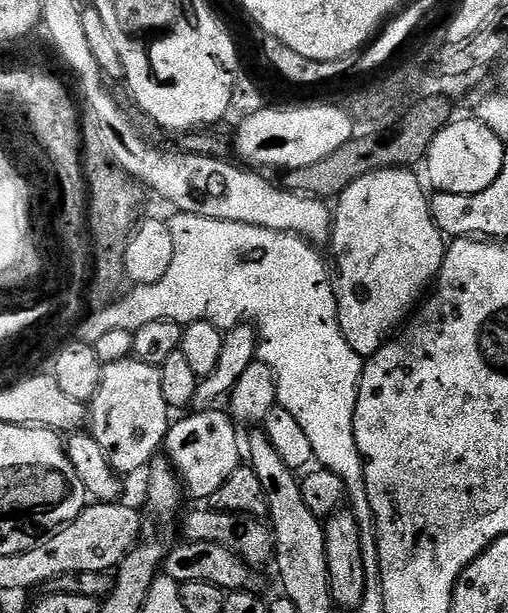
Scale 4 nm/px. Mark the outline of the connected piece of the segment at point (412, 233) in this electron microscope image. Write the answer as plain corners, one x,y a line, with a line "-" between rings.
384,168
363,174
363,178
351,182
351,186
347,186
347,190
343,190
335,200
331,264
335,269
332,282
339,310
339,326
343,330
343,338
347,338
347,346
362,358
374,356
410,319
415,305
430,291
443,266
447,240
431,218
430,197
425,196
426,185
415,173
407,168

